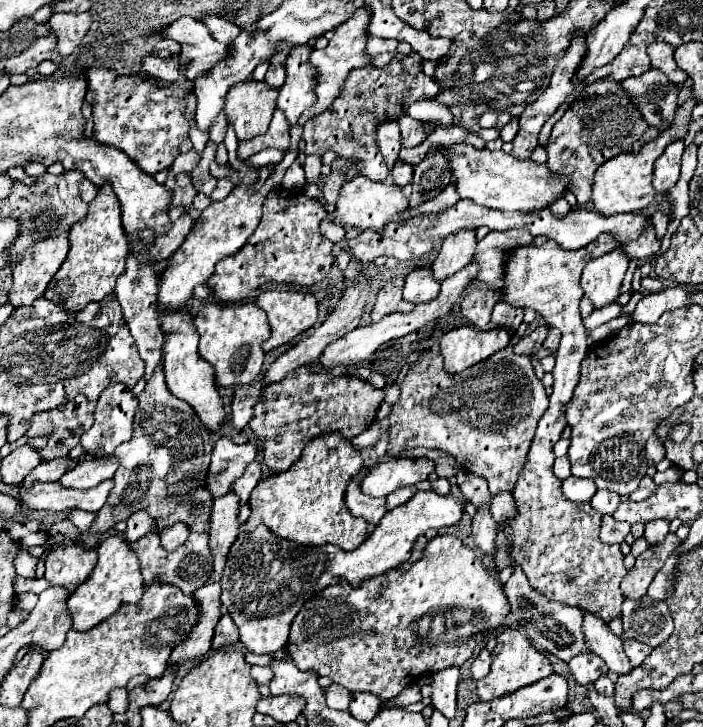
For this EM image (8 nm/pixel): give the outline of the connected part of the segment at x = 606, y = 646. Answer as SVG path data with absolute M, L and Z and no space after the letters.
M584 611L582 633L586 637L588 651L592 651L598 657L602 657L610 671L616 671L620 675L632 671L632 665L630 665L628 657L624 657L622 639L616 637L610 631L610 627L598 615L594 615L590 611Z

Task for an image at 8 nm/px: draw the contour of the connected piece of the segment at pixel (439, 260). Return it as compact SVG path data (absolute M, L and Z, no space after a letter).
M462 229L458 233L452 233L444 239L442 249L436 257L436 261L432 263L432 271L434 277L438 281L450 277L452 273L460 271L462 267L466 267L472 261L476 249L476 231L472 229Z

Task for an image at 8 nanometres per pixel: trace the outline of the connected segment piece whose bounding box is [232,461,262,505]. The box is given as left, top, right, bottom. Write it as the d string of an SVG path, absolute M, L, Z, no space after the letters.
M254 461L254 463L248 465L244 475L234 481L232 489L234 489L236 495L240 495L240 503L242 505L246 505L250 501L250 493L258 485L260 479L262 479L262 465L260 465L260 461Z

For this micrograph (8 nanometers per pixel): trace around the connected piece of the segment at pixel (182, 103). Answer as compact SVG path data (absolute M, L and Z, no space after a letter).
M88 69L86 77L88 97L92 95L92 103L96 101L96 111L92 113L96 123L94 139L122 149L148 175L168 169L180 153L180 143L188 139L188 129L196 123L196 95L186 89L160 87L162 81L158 79L152 83L140 75L120 77L106 69Z

